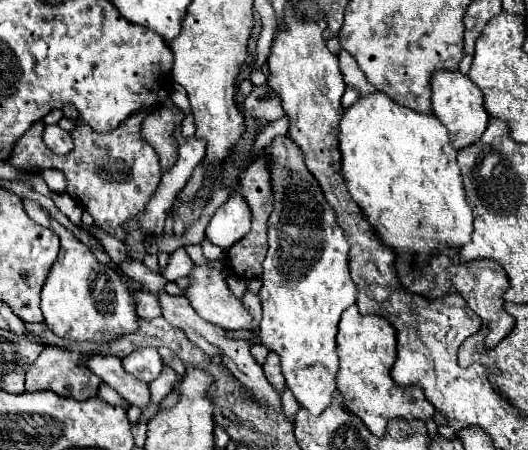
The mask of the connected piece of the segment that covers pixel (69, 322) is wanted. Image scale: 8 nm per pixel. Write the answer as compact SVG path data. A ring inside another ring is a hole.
M24 198L24 210L32 220L38 224L50 228L60 236L60 256L54 262L46 284L42 288L42 312L44 322L48 328L68 340L112 340L122 334L130 334L138 330L138 314L132 304L132 298L126 290L126 286L120 282L118 274L112 268L100 268L106 264L100 264L96 256L62 224L58 224L46 208L42 208L38 202Z

